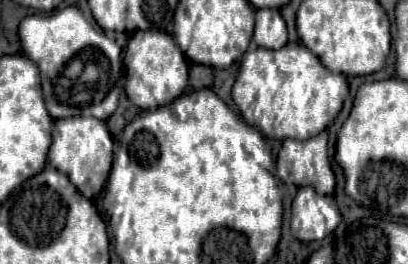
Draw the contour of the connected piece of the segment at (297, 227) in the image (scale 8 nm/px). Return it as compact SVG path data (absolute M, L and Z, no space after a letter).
M312 186L298 190L292 202L292 236L302 242L322 240L341 222L333 196L316 194Z

